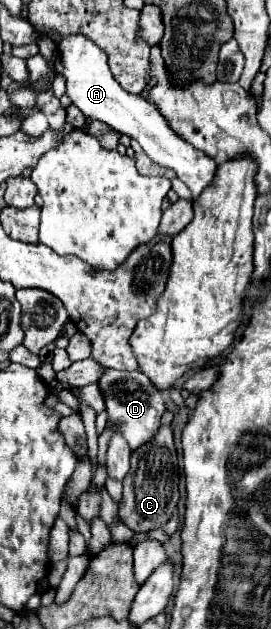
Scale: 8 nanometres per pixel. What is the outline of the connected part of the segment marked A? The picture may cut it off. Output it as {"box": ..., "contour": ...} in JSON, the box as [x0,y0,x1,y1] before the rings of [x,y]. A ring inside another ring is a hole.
{"box":[55,34,217,200],"contour":[[[79,34],[69,38],[59,38],[57,46],[59,46],[59,56],[55,60],[55,68],[67,78],[67,96],[73,100],[73,104],[87,118],[105,122],[109,128],[137,140],[153,162],[175,170],[179,180],[185,182],[187,188],[191,190],[193,200],[199,198],[201,190],[205,190],[205,186],[211,184],[217,164],[207,154],[201,154],[201,150],[193,148],[189,142],[177,136],[151,102],[121,90],[119,82],[111,76],[105,52],[93,46],[89,38],[81,38]]]}

